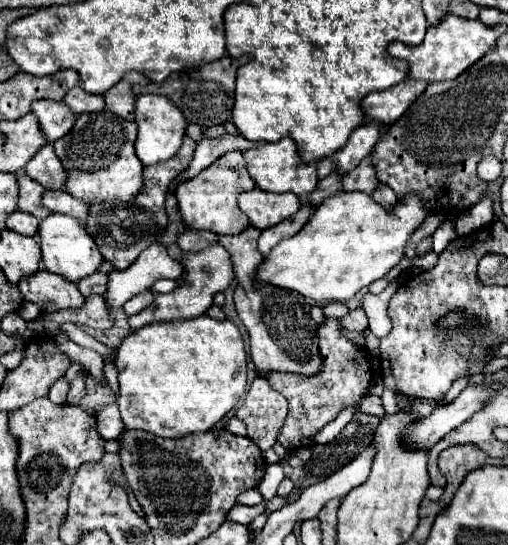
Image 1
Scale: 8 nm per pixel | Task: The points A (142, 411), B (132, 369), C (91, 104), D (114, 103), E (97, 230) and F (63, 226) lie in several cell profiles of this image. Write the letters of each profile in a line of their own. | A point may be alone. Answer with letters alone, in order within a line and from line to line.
A B
C
D
E
F

